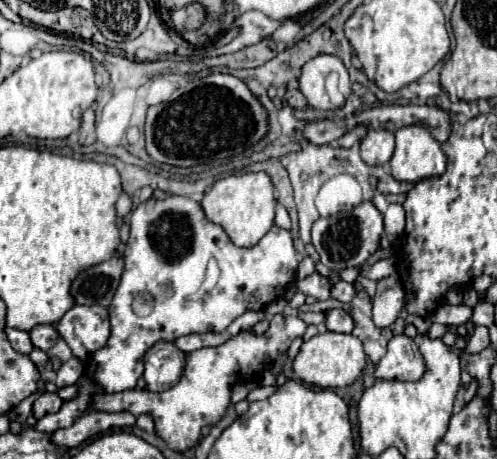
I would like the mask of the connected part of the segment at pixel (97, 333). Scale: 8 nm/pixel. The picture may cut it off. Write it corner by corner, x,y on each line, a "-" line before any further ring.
74,305
56,325
72,355
88,359
96,349
104,347
110,335
108,309
102,305

